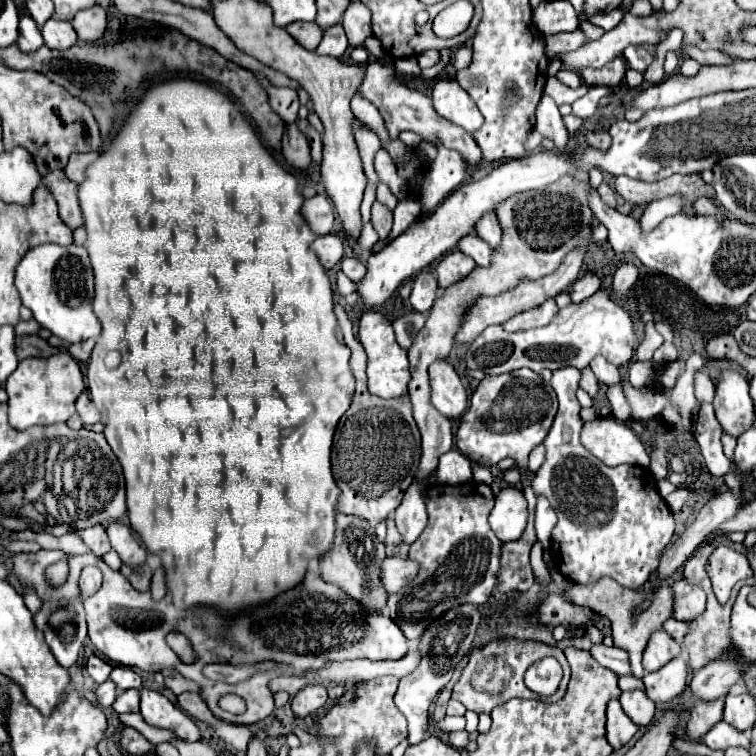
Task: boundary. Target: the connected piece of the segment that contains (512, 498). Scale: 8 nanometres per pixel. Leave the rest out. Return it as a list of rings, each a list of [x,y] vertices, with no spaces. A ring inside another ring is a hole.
[[[504,487],[496,497],[496,505],[490,511],[492,531],[500,541],[516,541],[526,529],[528,503],[518,487]]]

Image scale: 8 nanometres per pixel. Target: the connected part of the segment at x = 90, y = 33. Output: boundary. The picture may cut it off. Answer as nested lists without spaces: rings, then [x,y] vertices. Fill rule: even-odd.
[[[94,5],[86,11],[76,13],[72,25],[74,25],[74,31],[78,33],[80,41],[86,41],[86,43],[96,41],[106,31],[106,11],[100,5]]]

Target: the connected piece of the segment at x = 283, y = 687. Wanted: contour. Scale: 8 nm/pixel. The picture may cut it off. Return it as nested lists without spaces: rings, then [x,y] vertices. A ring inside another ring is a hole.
[[[278,677],[269,683],[269,688],[273,693],[286,691],[290,696],[294,696],[302,688],[302,679]]]

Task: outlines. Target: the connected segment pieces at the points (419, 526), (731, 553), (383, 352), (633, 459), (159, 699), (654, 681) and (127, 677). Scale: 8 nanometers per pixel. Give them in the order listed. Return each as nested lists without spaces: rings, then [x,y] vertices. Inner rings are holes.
[[[416,479],[406,489],[402,503],[394,511],[394,521],[396,521],[398,531],[404,535],[404,543],[408,545],[412,545],[416,537],[424,531],[428,513],[426,513],[426,505],[422,497],[422,485]]]
[[[722,544],[708,559],[708,575],[718,601],[726,603],[730,599],[732,587],[738,581],[752,577],[752,569],[742,553]]]
[[[366,311],[360,319],[360,331],[358,339],[362,347],[366,349],[368,355],[368,389],[370,393],[382,397],[382,399],[392,399],[400,397],[408,391],[408,381],[410,381],[410,369],[408,369],[408,351],[402,349],[396,343],[392,321],[388,321],[382,313],[378,311]]]
[[[602,417],[584,423],[582,445],[610,467],[622,463],[648,467],[650,463],[648,453],[640,443],[638,435],[626,423],[614,417]]]
[[[142,689],[142,701],[140,701],[140,713],[144,721],[158,729],[170,729],[184,741],[198,741],[200,729],[196,723],[178,707],[172,705],[172,701],[158,691]]]
[[[676,657],[662,669],[658,669],[654,673],[646,673],[642,677],[646,695],[652,701],[660,701],[660,703],[668,703],[674,697],[678,697],[686,689],[686,679],[688,679],[686,665],[688,663],[684,661],[684,657]]]
[[[114,667],[110,679],[116,683],[116,687],[120,691],[140,689],[140,675],[134,669],[130,669],[130,667]]]

